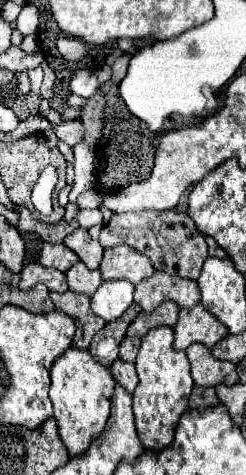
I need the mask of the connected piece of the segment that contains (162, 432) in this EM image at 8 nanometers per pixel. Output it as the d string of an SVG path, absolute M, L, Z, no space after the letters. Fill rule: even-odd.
M170 326L152 328L152 332L148 332L142 338L142 346L136 358L136 372L140 378L140 384L132 394L136 430L142 446L146 450L156 450L156 452L172 444L176 424L182 412L188 408L188 396L194 386L190 376L190 362L184 352L174 350L172 342L174 342L174 330Z

